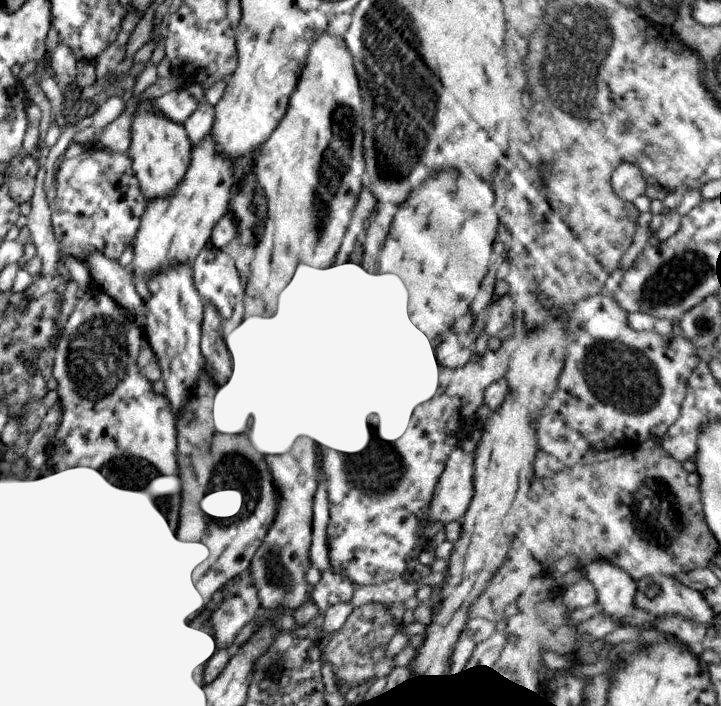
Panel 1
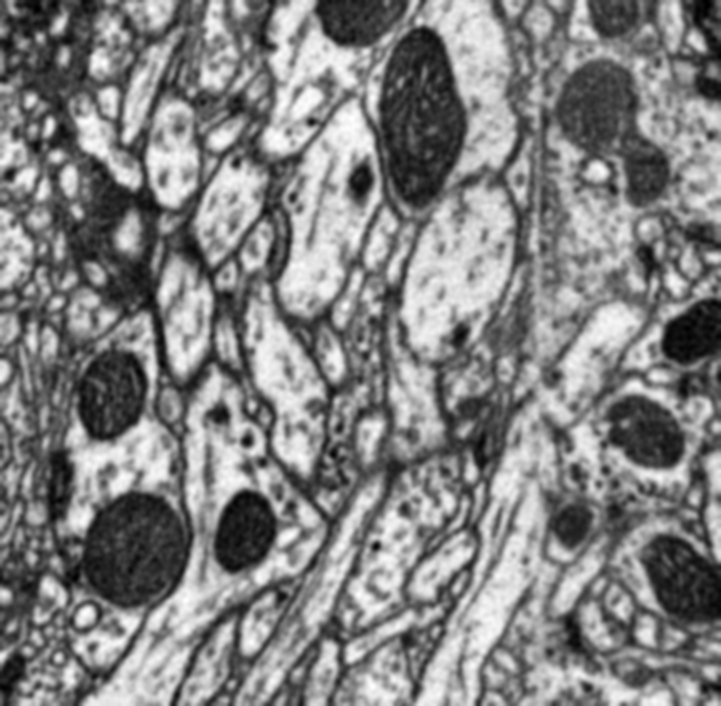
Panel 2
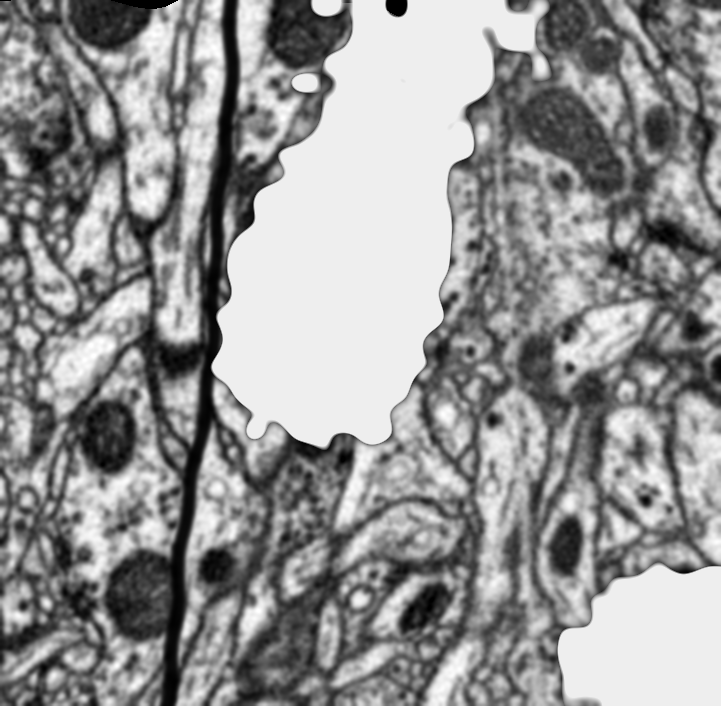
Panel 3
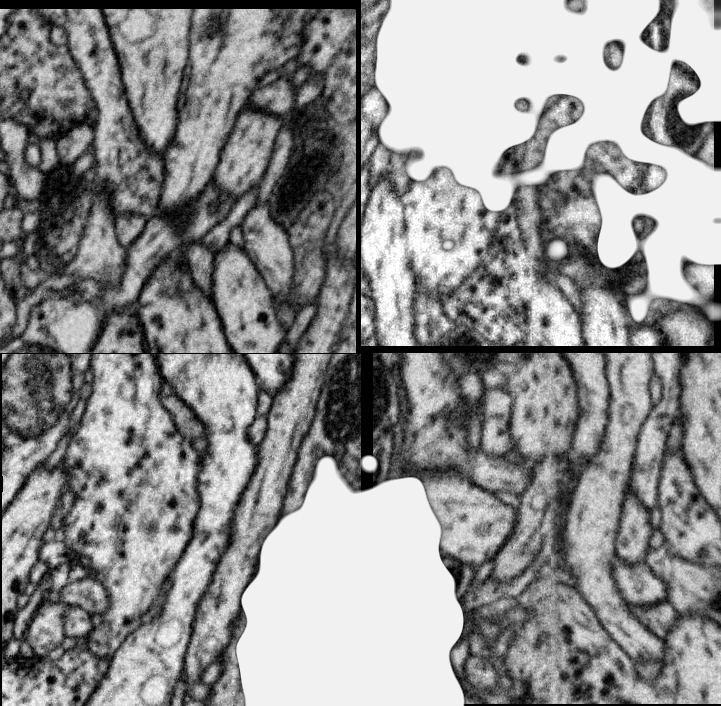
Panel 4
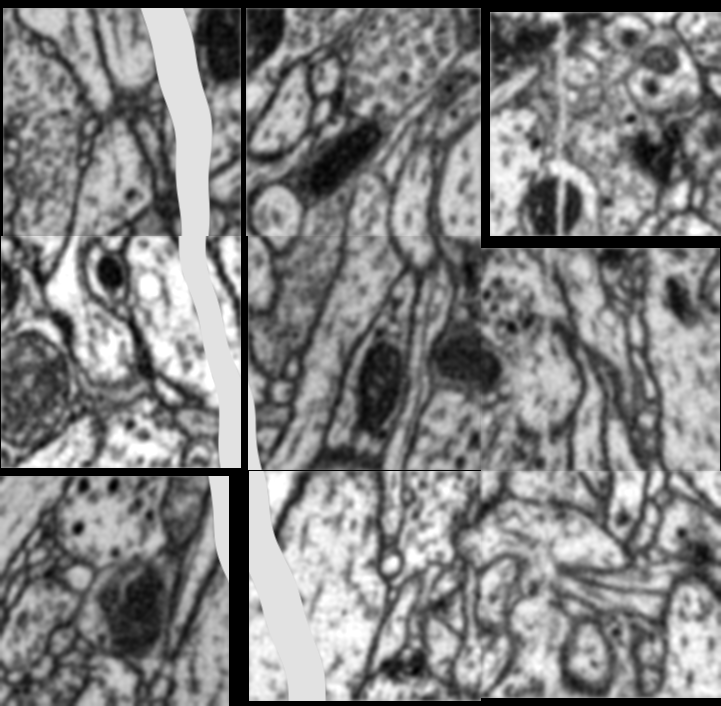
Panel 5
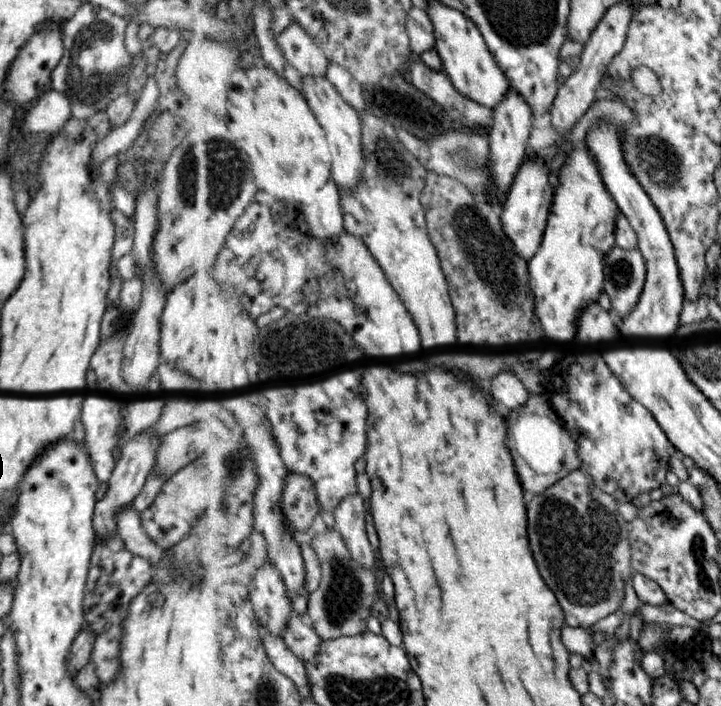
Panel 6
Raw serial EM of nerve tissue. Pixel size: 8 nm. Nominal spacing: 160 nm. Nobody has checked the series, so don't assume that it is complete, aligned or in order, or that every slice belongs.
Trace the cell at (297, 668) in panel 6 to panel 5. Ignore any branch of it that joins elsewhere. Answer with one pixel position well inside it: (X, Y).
(494, 662)

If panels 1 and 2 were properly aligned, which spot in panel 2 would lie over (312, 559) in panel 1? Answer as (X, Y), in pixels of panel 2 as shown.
(324, 600)

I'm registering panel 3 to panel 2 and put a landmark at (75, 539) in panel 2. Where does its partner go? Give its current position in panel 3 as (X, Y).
(85, 586)

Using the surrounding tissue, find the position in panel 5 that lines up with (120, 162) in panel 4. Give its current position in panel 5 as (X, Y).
(111, 165)

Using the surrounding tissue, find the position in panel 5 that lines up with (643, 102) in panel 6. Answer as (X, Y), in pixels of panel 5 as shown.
(80, 144)

